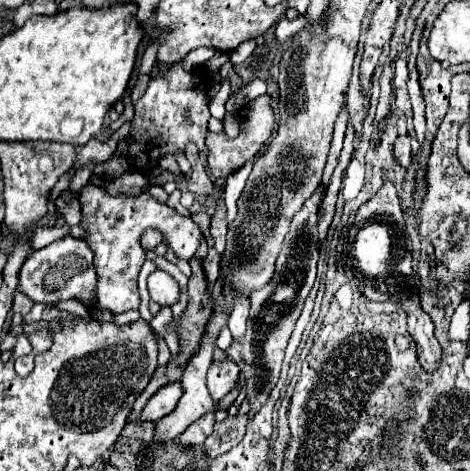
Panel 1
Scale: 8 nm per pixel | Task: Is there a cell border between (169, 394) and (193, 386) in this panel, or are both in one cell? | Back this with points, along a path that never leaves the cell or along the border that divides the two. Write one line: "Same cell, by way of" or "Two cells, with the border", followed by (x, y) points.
Two cells, with the border (154, 422), (168, 416), (178, 405), (178, 401), (180, 401), (180, 397), (183, 395), (181, 381)

